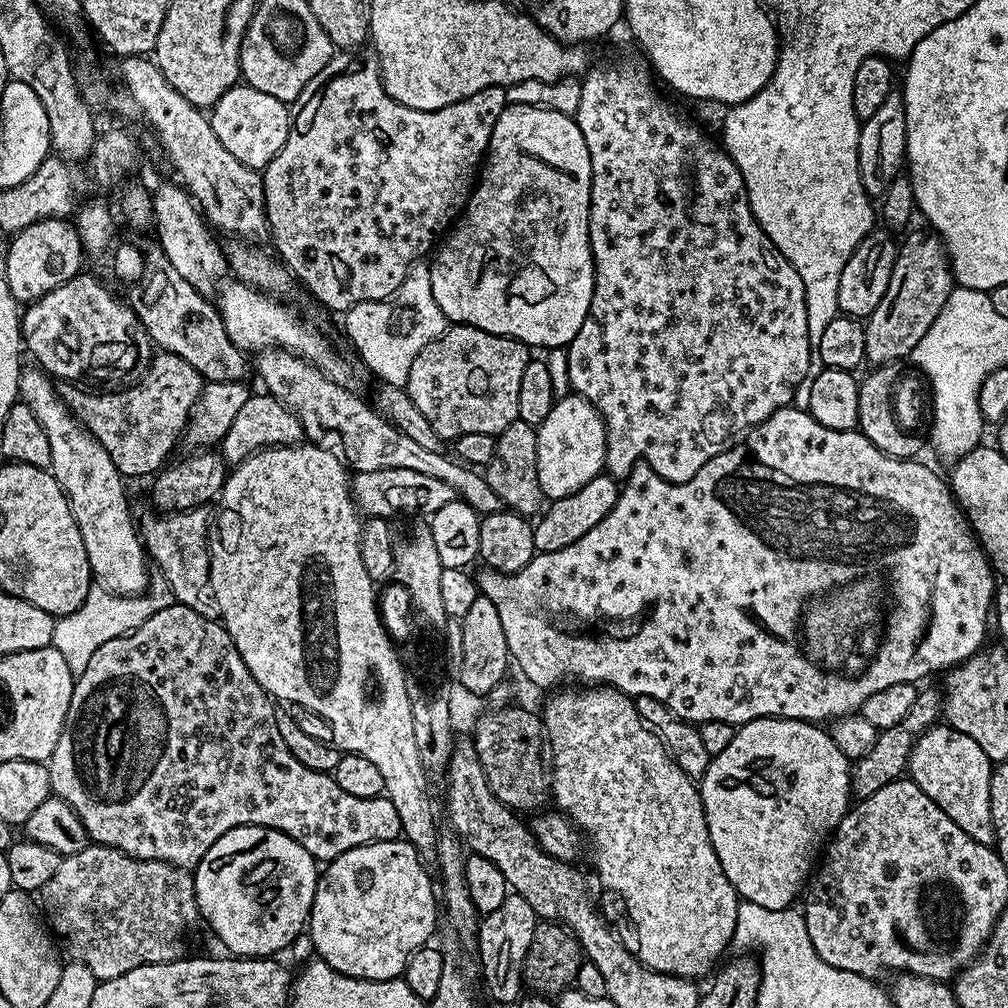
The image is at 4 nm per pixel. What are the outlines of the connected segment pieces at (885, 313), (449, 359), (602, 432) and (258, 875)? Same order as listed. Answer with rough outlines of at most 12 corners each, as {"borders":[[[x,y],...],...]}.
{"borders":[[[932,230],[899,241],[864,324],[872,366],[911,357],[954,287]],[[452,324],[406,391],[441,440],[518,419],[529,345]],[[585,396],[559,397],[536,428],[549,501],[605,471],[606,430]],[[247,824],[194,869],[199,919],[236,958],[305,931],[318,864]]]}

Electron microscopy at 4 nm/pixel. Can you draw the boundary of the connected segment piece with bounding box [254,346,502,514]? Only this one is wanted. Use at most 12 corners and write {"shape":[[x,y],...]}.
{"shape":[[254,356],[307,443],[353,473],[418,470],[475,512],[501,511],[483,471],[406,438],[303,356]]}

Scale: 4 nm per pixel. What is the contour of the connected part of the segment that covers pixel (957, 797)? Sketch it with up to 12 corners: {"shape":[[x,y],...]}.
{"shape":[[927,728],[907,775],[974,842],[996,843],[993,761]]}

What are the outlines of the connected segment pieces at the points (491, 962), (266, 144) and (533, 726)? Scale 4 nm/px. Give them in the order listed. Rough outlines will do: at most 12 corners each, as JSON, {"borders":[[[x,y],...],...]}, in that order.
{"borders":[[[509,894],[478,924],[488,992],[515,1005],[538,918]],[[262,90],[212,105],[218,142],[263,170],[282,150],[290,108]],[[496,706],[470,736],[517,813],[550,800],[543,719]]]}

